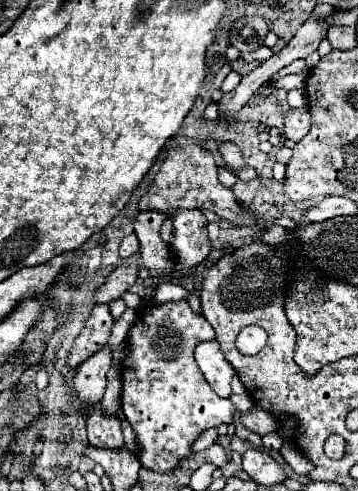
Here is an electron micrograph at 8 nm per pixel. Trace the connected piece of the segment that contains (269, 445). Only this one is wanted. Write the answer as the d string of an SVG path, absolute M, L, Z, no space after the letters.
M278 432L266 434L262 437L262 441L264 449L271 450L273 452L279 452L283 445L283 440L279 436Z

